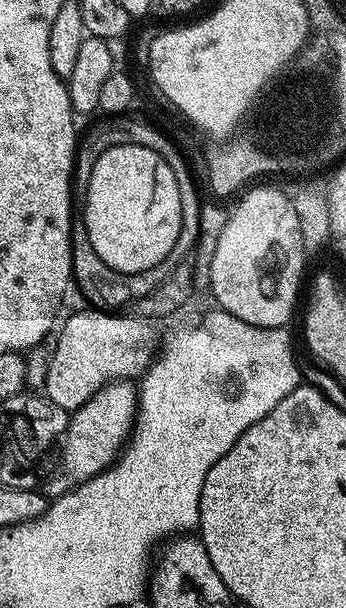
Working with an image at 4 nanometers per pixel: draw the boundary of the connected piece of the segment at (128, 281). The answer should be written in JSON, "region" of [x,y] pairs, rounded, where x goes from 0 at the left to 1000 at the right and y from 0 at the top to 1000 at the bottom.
{"region":[[[523,349],[517,391],[506,398],[494,418],[483,418],[483,424],[471,431],[460,431],[460,438],[448,438],[436,444],[367,451],[364,447],[321,444],[321,438],[309,438],[309,431],[298,431],[298,424],[286,424],[286,418],[275,418],[275,411],[263,405],[263,391],[240,385],[237,363],[214,359],[199,363],[199,396],[205,398],[205,431],[211,433],[208,465],[217,474],[225,474],[269,498],[260,502],[272,508],[358,508],[350,507],[358,500],[367,500],[367,503],[382,502],[387,495],[413,492],[419,485],[436,484],[442,477],[497,452],[523,431],[549,426],[552,416],[569,405],[572,385],[575,349]]]}

